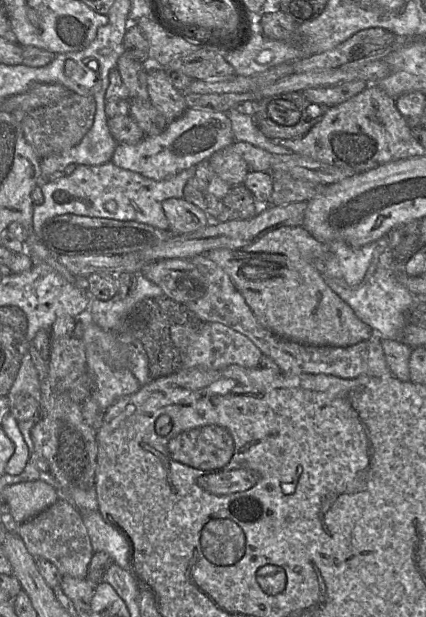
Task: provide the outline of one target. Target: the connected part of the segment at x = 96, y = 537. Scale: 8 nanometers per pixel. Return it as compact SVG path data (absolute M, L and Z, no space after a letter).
M97 510L80 512L94 552L107 552L122 569L130 571L131 550L127 539L115 527L106 523Z

